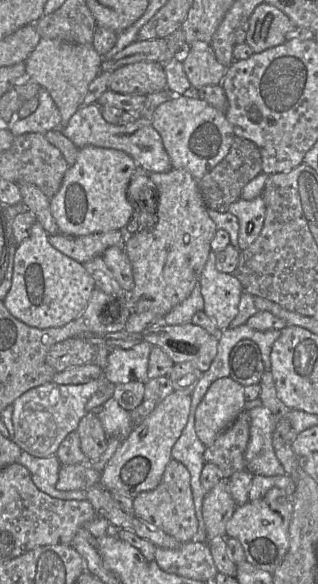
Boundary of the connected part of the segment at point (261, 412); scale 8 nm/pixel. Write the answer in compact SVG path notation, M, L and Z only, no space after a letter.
M264 406L255 407L248 413L251 419L250 438L244 455L247 469L254 475L286 475L273 448L274 416Z

